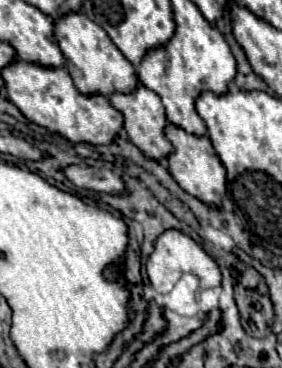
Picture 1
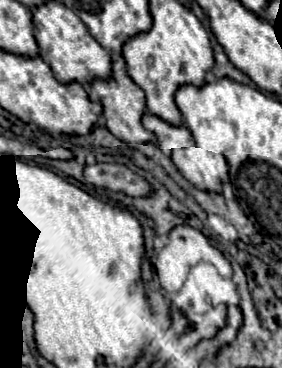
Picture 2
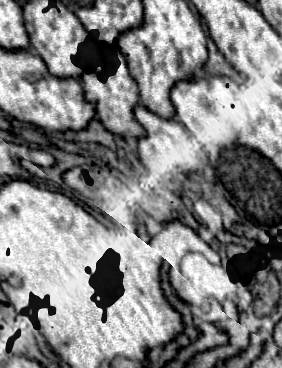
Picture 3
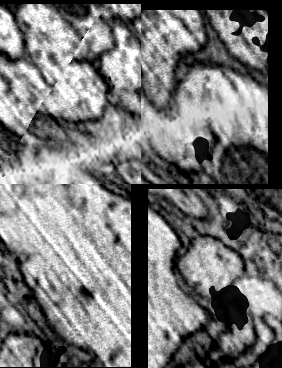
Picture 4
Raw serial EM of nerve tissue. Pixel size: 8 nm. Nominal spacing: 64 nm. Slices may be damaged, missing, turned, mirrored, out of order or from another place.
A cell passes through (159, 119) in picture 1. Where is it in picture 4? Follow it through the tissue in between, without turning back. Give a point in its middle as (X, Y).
(126, 69)

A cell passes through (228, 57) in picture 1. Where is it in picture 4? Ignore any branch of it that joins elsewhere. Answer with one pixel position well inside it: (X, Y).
(171, 24)

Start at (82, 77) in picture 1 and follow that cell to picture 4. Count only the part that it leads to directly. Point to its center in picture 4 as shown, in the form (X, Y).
(61, 55)

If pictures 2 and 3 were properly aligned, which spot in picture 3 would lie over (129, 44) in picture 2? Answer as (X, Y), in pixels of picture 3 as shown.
(126, 46)

